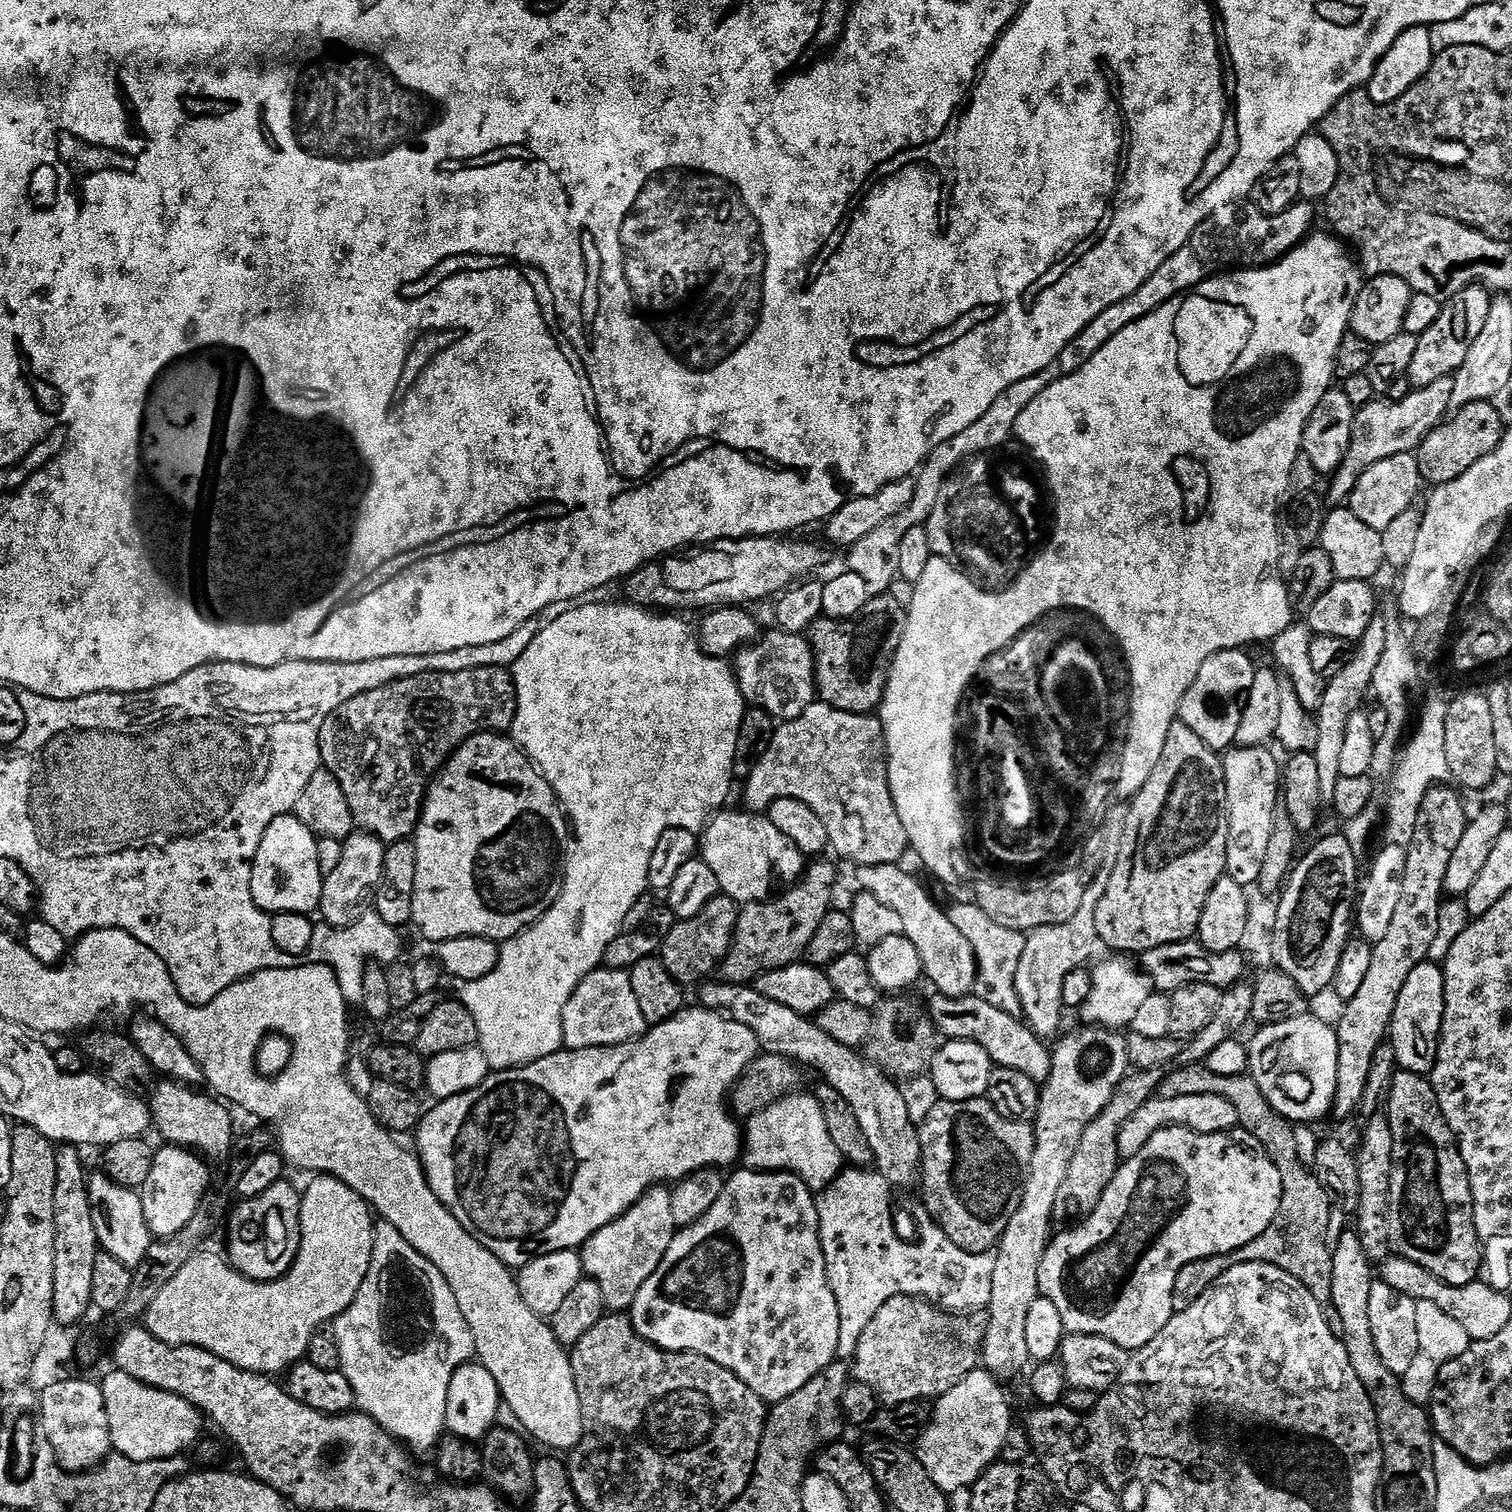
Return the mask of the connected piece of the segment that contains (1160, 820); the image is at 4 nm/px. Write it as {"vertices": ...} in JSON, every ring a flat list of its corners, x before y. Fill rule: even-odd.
{"vertices":[[1179,722,1170,726,1168,736,1162,741,1159,748,1160,757,1157,758,1156,765,1152,768,1152,773,1143,777,1140,789,1136,791,1135,796,1131,798,1130,803,1127,805,1128,817,1124,823,1122,842,1115,853,1116,865,1114,866,1114,874,1110,874,1110,886,1106,886,1106,894,1102,894,1102,902,1098,902,1098,910,1094,914,1094,922,1100,935,1100,944,1104,946,1109,944,1116,951,1113,953,1116,954,1132,954,1128,952,1143,954,1146,950,1154,950,1158,946,1166,946,1174,942,1193,939,1200,927,1202,910,1206,906,1206,898,1210,898,1210,890,1214,890,1216,883,1228,871,1226,866,1228,799,1226,798,1226,778,1224,777,1223,759,1214,749,1206,746,1206,742,1202,742,1202,738,1198,738,1198,734,1194,734,1194,730,1190,730,1190,726]]}

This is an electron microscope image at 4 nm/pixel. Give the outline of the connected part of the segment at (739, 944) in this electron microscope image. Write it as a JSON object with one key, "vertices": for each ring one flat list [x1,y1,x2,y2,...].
{"vertices":[[824,858,817,859,807,865,804,875,789,888,792,889,782,893,777,900,769,898,741,907,732,945,718,969,719,979,723,983,751,985,762,974,795,964,807,953,810,938,814,938,822,918,833,911,832,891,836,888,836,868,827,864]]}

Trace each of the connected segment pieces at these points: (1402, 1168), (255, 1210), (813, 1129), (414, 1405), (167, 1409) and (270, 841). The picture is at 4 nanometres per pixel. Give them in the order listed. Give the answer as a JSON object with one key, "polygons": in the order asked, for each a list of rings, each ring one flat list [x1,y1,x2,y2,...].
{"polygons":[[[1397,1071,1388,1091,1390,1134,1394,1134,1394,1154,1390,1174,1390,1242,1397,1256,1418,1262,1430,1274,1450,1286,1466,1286,1482,1272,1482,1241,1476,1232,1470,1178,1462,1162,1460,1146,1440,1109,1436,1092,1428,1076]],[[285,1178,283,1180,279,1180,278,1182,274,1182,274,1186,270,1186,270,1190,266,1190,266,1194,258,1194,258,1198,250,1198,249,1200,240,1200,237,1203,237,1208,233,1210,231,1209,230,1215,226,1220,226,1228,228,1224,228,1253,226,1253,227,1259,230,1261,233,1268,236,1271,241,1272,244,1275,245,1280,258,1280,261,1282,267,1282,270,1280,277,1280,278,1278,282,1278,288,1271,291,1270,293,1262,296,1261,296,1255,298,1254,298,1250,300,1249,300,1197,301,1193,296,1192,296,1188,290,1182,291,1179]],[[800,1095,783,1096,756,1116,747,1117,746,1127,742,1132,744,1151,742,1164,745,1169,757,1172,792,1172,795,1176,801,1176,813,1193,819,1194,840,1177,846,1162,838,1146,834,1146,834,1138,830,1138,830,1130,826,1130,826,1114,822,1114,822,1106,816,1101,815,1095]],[[385,1222,377,1223,372,1241,370,1270,366,1274,354,1302,342,1315,336,1317,334,1327,338,1338,338,1350,340,1351,340,1371,343,1372,344,1377,348,1379,354,1390,356,1408,363,1412,365,1416,369,1416,374,1422,378,1422,378,1426,382,1426,409,1449,415,1450,417,1448,420,1452,426,1451,427,1448,428,1451,435,1449,446,1432,444,1419,446,1418,446,1398,448,1397,450,1378,454,1378,457,1370,463,1364,469,1363,476,1355,476,1343,470,1334,470,1326,466,1326,466,1318,462,1318,462,1310,458,1310,458,1298,454,1298,454,1290,450,1290,450,1286,444,1275,438,1270,438,1266,434,1266,410,1242,406,1242,406,1238,402,1234,398,1234,398,1230,394,1226]],[[112,1370,102,1380,102,1387,115,1455,125,1456,134,1462,161,1461,162,1458,183,1455,201,1439,202,1428,206,1425,205,1415,180,1395,146,1386,119,1370]],[[295,814,279,816,270,822,252,859,252,893,254,902,263,912,312,914,319,909,325,876,318,866,317,839]]]}

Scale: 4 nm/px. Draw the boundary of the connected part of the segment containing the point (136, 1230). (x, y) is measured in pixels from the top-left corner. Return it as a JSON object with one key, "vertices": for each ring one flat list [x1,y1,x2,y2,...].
{"vertices":[[92,1174,88,1178,88,1197,97,1245,114,1258,118,1258,122,1266,136,1269,146,1259,146,1250,150,1250,154,1239,152,1231,146,1226,146,1214,142,1210,140,1192,126,1186,118,1186,118,1182,106,1175]]}

